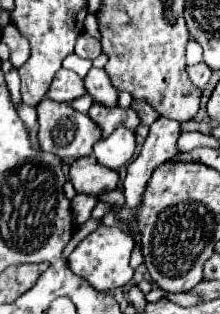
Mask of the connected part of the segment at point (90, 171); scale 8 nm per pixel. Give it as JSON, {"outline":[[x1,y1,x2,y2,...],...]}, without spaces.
{"outline":[[93,155,81,157,71,165,71,183,75,185,77,193,87,193,87,195,101,195,117,187,119,175,113,169,107,169,97,163]]}

